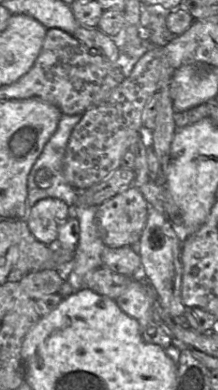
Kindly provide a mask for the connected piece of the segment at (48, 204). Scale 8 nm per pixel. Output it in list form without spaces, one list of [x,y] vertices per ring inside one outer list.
[[[58,198],[38,200],[26,214],[26,222],[33,236],[45,245],[58,237],[59,226],[69,217],[69,206]]]

